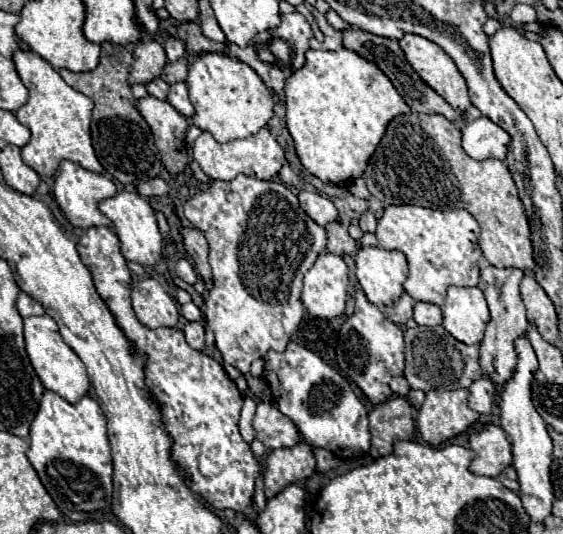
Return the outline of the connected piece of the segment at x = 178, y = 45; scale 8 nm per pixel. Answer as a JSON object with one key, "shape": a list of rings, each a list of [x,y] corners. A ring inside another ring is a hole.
{"shape":[[[170,37],[170,39],[166,41],[164,51],[166,51],[170,63],[176,61],[176,59],[180,59],[180,57],[184,57],[184,53],[186,53],[186,51],[184,51],[184,43],[182,43],[180,39],[176,39],[176,37]]]}

